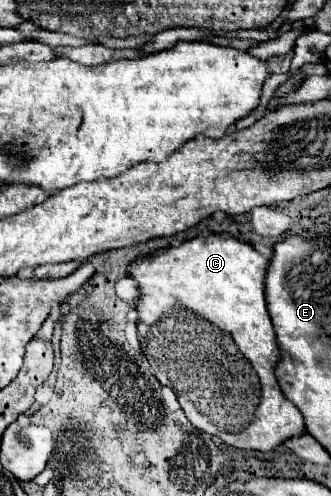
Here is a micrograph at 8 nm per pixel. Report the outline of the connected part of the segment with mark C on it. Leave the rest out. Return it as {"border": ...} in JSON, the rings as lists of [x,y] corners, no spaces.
{"border":[[[209,234],[195,236],[175,248],[167,248],[155,258],[141,258],[141,262],[129,270],[139,284],[137,330],[141,350],[157,380],[175,392],[185,416],[197,430],[213,434],[229,446],[259,452],[271,452],[285,440],[305,434],[305,420],[301,412],[285,398],[275,376],[281,350],[267,312],[267,268],[269,260],[263,258],[251,244]]]}

